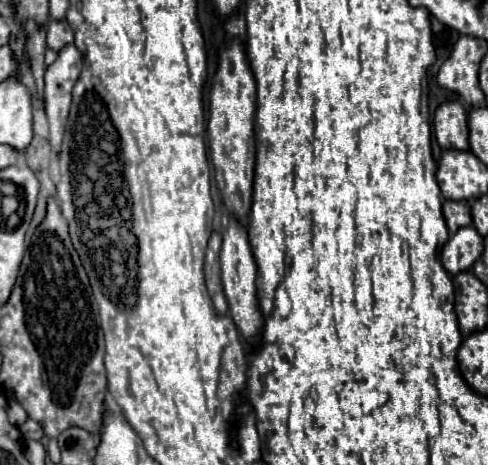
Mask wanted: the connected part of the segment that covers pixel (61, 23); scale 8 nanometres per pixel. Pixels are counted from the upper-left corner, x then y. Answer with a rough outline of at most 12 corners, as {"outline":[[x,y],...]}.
{"outline":[[48,20],[48,48],[60,50],[74,40],[66,20]]}

